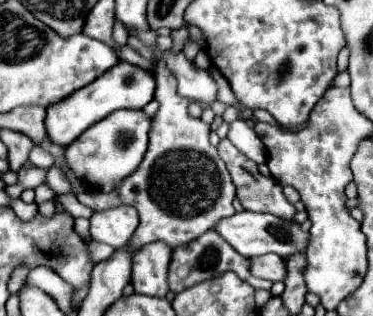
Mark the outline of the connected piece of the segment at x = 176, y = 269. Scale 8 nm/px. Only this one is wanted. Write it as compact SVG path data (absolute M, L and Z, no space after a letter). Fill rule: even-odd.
M207 231L203 233L199 239L183 245L183 247L177 247L173 249L173 259L171 259L171 273L169 273L169 287L171 291L175 293L181 293L197 283L203 283L207 279L213 279L213 277L219 277L227 271L233 271L237 273L243 281L247 281L249 285L253 285L255 289L271 289L271 281L263 281L255 275L251 275L251 259L249 257L243 257L239 255L217 231Z

